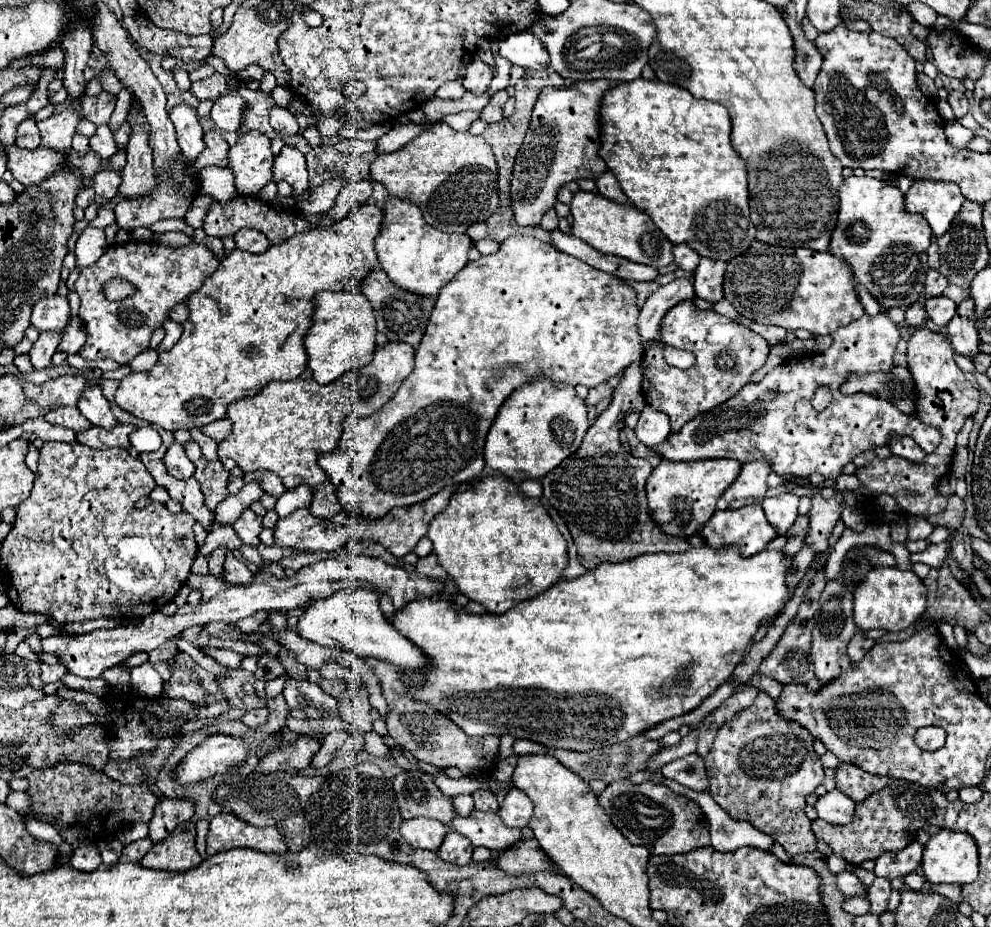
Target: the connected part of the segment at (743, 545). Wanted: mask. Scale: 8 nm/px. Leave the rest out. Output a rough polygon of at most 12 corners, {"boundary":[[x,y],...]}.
{"boundary":[[761,505],[715,511],[699,531],[709,547],[755,555],[775,539]]}

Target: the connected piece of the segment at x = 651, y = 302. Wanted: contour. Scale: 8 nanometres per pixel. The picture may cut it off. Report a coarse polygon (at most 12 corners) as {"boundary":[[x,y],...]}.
{"boundary":[[691,277],[673,279],[645,301],[639,315],[643,345],[657,339],[673,305],[695,297]]}

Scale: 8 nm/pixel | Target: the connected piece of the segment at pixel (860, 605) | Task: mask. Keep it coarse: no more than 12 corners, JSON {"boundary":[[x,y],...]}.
{"boundary":[[873,567],[855,587],[861,631],[909,629],[927,609],[911,569]]}

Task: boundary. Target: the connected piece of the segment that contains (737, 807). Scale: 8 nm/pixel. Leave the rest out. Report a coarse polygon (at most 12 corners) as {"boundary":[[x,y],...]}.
{"boundary":[[757,695],[705,757],[711,797],[789,855],[817,849],[813,737]]}

